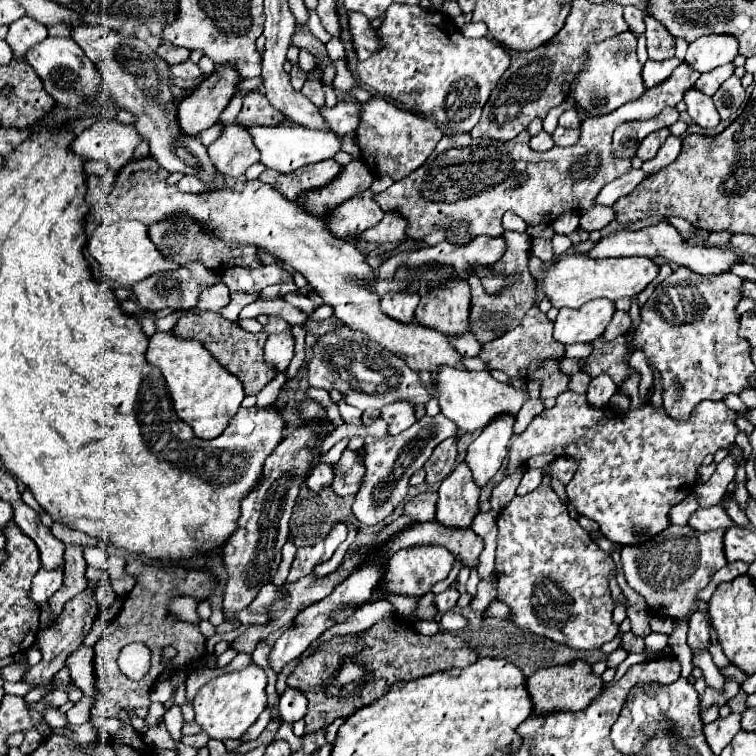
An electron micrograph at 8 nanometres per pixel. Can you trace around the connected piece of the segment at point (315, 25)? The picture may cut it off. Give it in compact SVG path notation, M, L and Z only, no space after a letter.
M309 11L307 25L311 33L317 37L323 44L331 39L331 35L325 31L320 23L320 19L316 11Z

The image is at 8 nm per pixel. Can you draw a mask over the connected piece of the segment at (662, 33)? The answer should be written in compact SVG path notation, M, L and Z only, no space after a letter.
M646 17L646 47L648 47L648 57L652 61L664 61L674 57L674 49L676 49L676 39L666 31L666 27L662 27L662 23L658 23L652 17Z

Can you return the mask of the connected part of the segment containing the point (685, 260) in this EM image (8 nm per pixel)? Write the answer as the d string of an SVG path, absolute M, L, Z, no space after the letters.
M658 223L654 227L644 227L640 231L616 231L608 237L602 237L600 243L588 253L594 259L610 259L610 257L626 257L626 255L642 255L642 257L662 257L668 263L674 263L678 267L686 267L698 275L720 275L728 273L732 265L742 263L742 257L736 255L730 249L720 247L706 247L704 243L686 243L682 235L668 223Z

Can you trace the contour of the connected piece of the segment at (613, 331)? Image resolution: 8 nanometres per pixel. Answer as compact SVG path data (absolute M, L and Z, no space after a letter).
M616 311L602 337L604 339L616 339L618 335L622 335L622 333L626 333L630 329L630 323L632 323L632 319L630 319L628 311Z

